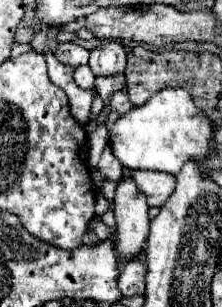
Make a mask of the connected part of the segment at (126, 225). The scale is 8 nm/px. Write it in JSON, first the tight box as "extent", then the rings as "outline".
{"extent":[115,176,149,260],"outline":[[[129,176],[121,184],[117,184],[115,190],[115,222],[117,222],[117,234],[115,234],[115,246],[117,254],[123,260],[139,258],[145,250],[145,242],[149,236],[149,218],[147,218],[149,204],[145,204],[145,196],[137,192],[137,186]]]}

